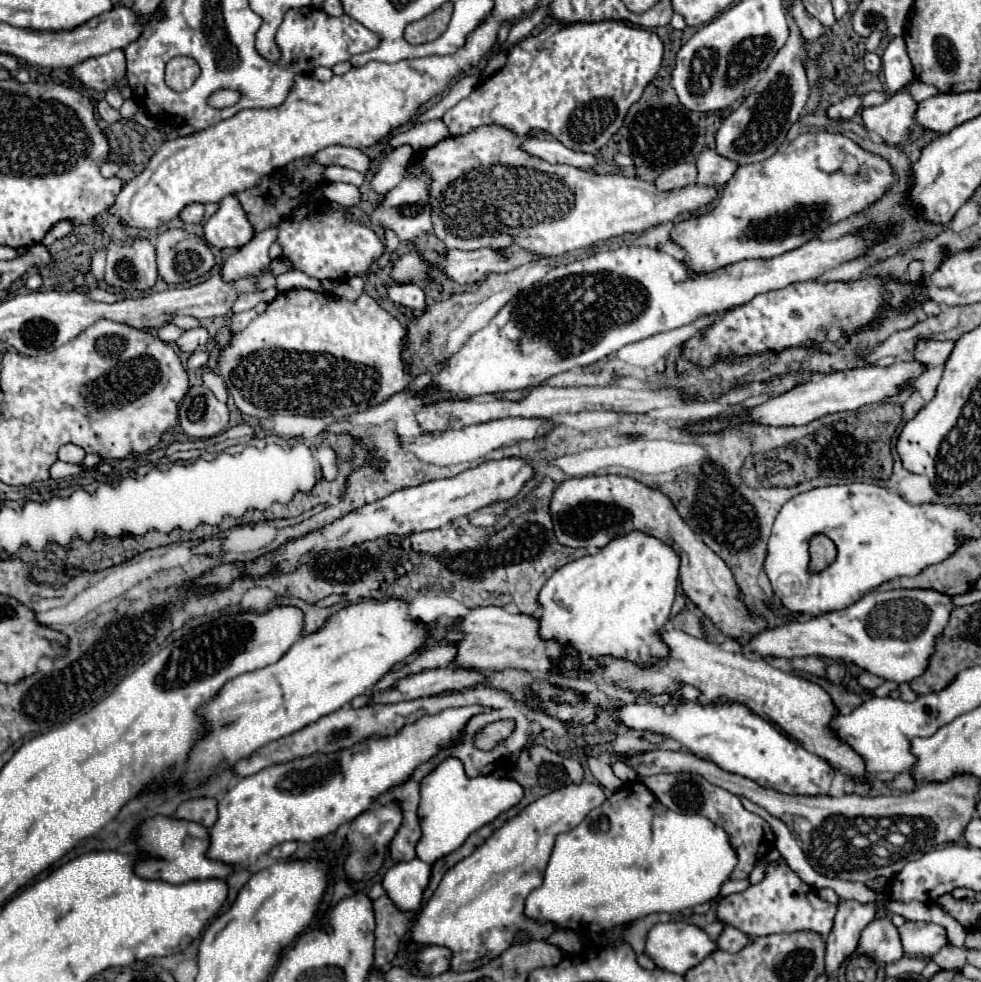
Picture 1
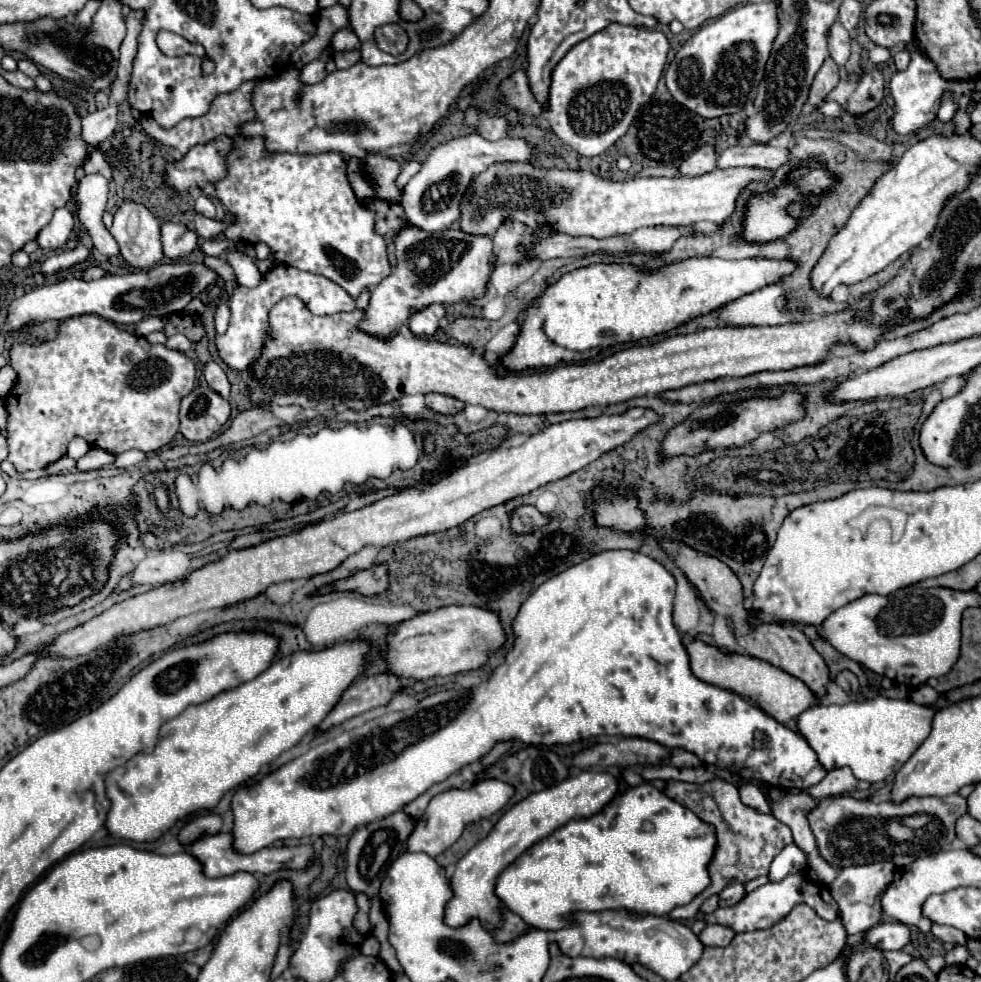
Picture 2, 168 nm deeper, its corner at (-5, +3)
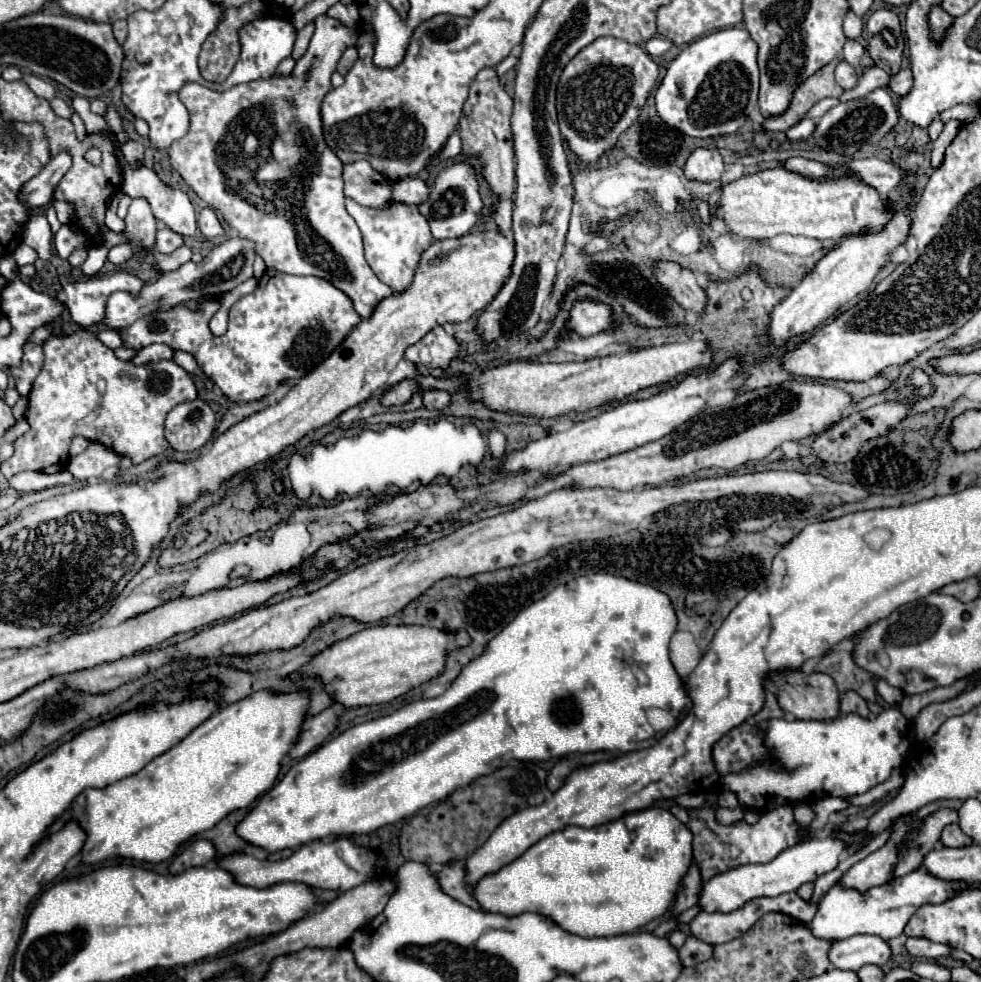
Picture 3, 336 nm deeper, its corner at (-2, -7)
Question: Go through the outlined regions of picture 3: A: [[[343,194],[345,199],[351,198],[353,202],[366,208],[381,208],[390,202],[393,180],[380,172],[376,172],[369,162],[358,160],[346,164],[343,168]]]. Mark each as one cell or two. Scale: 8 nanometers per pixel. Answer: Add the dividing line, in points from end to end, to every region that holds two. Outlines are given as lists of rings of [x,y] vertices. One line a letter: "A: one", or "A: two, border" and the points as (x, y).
A: one

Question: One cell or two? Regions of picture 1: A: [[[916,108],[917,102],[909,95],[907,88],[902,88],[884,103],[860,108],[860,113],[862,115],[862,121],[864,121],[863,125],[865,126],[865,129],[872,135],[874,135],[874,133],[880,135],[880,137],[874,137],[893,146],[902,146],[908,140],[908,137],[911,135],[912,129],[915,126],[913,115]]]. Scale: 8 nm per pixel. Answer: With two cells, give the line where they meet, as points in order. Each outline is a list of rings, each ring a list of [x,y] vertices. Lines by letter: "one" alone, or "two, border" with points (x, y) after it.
A: one

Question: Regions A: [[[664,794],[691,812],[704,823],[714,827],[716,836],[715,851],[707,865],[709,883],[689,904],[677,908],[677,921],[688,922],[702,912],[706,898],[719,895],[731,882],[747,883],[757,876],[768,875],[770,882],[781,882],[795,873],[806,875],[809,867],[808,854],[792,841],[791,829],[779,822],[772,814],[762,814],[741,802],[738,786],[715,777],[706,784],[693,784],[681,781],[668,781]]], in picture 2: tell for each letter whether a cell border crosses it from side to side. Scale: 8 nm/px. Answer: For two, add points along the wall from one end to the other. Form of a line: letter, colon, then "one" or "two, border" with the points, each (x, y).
A: two, border (792, 843), (785, 845), (772, 858), (766, 872), (767, 874)

